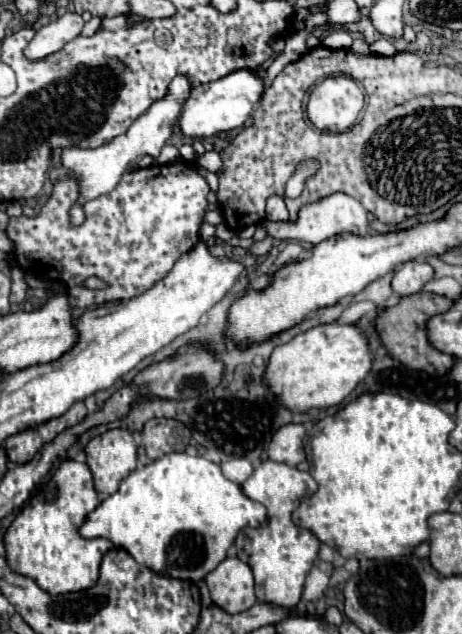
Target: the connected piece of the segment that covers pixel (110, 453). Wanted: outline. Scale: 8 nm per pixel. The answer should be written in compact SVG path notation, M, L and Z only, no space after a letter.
M110 429L98 437L94 437L88 445L86 445L86 463L94 475L94 485L98 493L116 493L120 481L136 469L136 451L138 445L132 437L132 433L128 433L126 429Z

